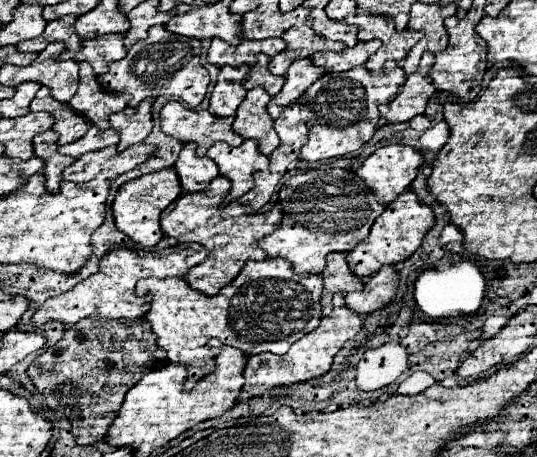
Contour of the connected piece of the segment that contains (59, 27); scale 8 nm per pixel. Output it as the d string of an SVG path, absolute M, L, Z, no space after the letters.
M66 16L66 18L54 20L46 26L42 38L46 38L48 42L62 40L70 52L76 52L78 48L82 48L82 38L76 34L74 22L76 22L76 16Z

